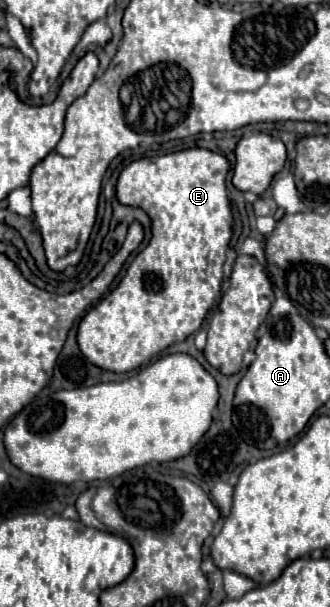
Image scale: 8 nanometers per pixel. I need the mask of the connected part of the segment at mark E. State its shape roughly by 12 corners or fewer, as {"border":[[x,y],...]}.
{"border":[[226,156],[130,162],[148,246],[78,324],[130,372],[194,334],[220,294]]}

